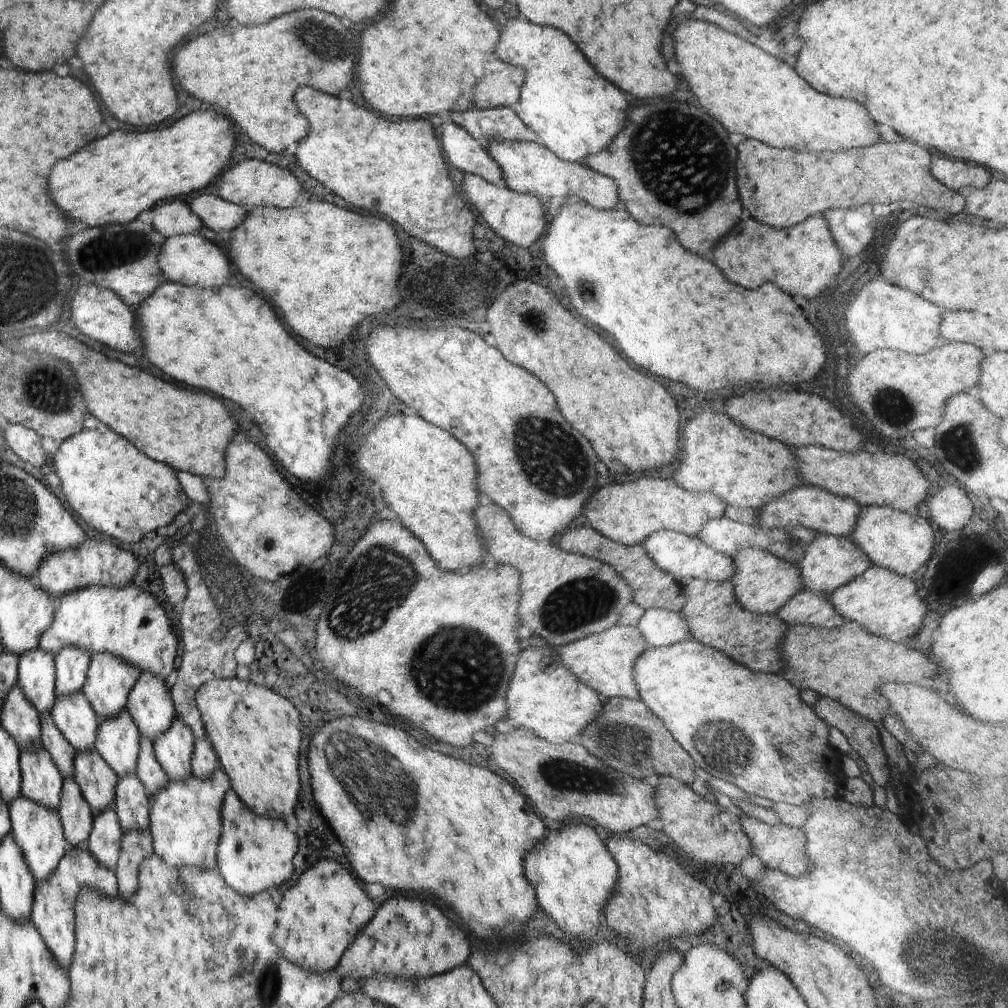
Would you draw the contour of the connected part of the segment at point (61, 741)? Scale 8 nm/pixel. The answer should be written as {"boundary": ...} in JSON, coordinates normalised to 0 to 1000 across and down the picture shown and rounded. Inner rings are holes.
{"boundary":[[[50,708],[48,710],[40,710],[40,724],[42,740],[46,742],[46,746],[56,756],[63,772],[65,772],[67,768],[72,766],[72,754],[75,744],[67,738],[63,728],[60,728],[60,724],[52,716]]]}

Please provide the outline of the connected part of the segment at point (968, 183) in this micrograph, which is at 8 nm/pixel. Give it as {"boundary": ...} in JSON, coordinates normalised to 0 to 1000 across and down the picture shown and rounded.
{"boundary":[[[925,157],[923,173],[944,188],[960,186],[976,187],[984,177],[982,171],[976,169],[974,165],[942,157]]]}

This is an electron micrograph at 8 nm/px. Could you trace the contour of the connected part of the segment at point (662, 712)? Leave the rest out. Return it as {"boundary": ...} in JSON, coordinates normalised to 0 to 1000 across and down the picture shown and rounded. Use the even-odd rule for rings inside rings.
{"boundary":[[[688,633],[681,637],[674,637],[669,639],[669,641],[643,642],[633,651],[633,655],[629,657],[627,669],[629,669],[629,677],[633,681],[633,687],[635,687],[634,693],[636,696],[639,696],[649,706],[649,709],[659,716],[659,720],[667,726],[671,736],[685,748],[685,752],[688,754],[689,760],[700,764],[705,771],[724,776],[724,778],[735,782],[744,790],[764,792],[768,796],[781,796],[782,798],[790,798],[790,800],[811,792],[827,792],[830,790],[833,777],[839,773],[835,765],[836,748],[821,738],[821,718],[814,712],[812,712],[806,702],[802,702],[798,696],[794,696],[792,685],[778,671],[774,673],[770,669],[744,667],[742,663],[738,663],[738,661],[730,659],[728,655],[724,655],[722,651],[718,651],[716,647],[712,647],[709,643],[704,643],[704,641],[696,639],[696,637],[692,637]]]}

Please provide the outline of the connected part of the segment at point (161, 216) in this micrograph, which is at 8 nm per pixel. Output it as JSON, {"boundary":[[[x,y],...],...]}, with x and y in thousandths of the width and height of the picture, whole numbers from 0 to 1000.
{"boundary":[[[165,199],[155,204],[149,212],[151,214],[146,217],[151,226],[155,226],[155,230],[159,230],[165,236],[196,231],[202,223],[196,214],[192,214],[192,210],[188,210],[183,199]]]}

